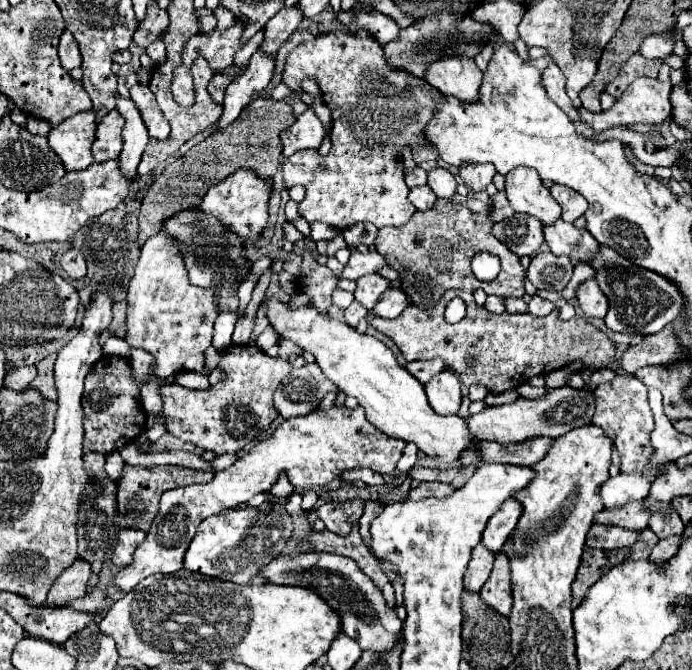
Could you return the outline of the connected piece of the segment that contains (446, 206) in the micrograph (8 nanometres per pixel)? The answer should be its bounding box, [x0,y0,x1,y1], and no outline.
[376,198,526,310]

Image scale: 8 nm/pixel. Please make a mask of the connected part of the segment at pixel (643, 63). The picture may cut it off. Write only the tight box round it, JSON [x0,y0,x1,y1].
[606,54,660,98]

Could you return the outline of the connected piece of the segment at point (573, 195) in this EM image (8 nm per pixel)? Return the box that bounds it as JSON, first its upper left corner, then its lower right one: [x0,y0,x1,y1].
[550,184,588,222]

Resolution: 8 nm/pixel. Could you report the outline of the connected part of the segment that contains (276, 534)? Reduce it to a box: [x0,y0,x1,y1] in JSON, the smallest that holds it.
[184,500,294,584]

